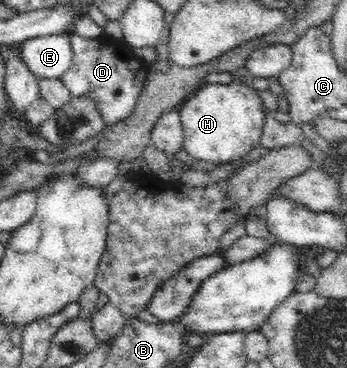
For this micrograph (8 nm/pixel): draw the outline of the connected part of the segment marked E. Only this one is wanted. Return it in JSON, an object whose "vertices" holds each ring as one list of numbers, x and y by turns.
{"vertices":[[70,33,26,39,17,45,22,62,40,79,61,78,70,70,72,46]]}

